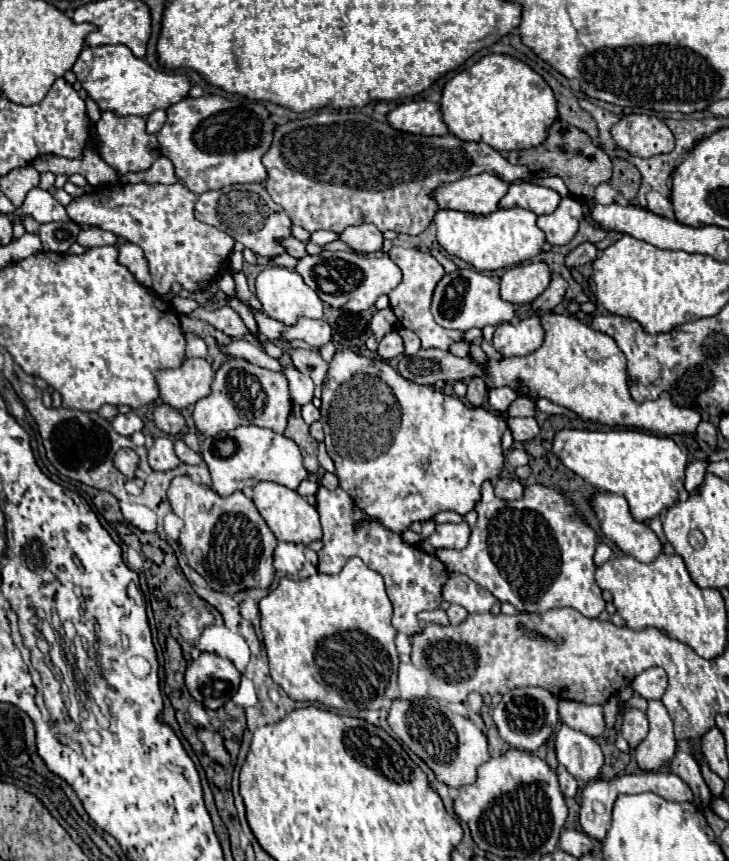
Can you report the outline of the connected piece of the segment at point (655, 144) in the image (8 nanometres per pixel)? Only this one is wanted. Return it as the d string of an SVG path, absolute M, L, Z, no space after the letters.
M628 114L612 126L612 138L630 154L648 158L670 152L674 148L674 134L658 116Z

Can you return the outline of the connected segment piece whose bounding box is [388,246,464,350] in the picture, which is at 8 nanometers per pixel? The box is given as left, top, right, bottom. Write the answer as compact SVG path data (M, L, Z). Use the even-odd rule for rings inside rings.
M394 246L390 252L390 258L400 266L402 270L402 282L388 294L390 298L390 306L396 314L396 318L400 320L400 326L410 328L422 342L422 348L440 348L440 350L448 350L452 342L464 340L464 332L462 330L448 330L442 328L434 322L432 312L430 312L430 302L432 302L432 292L436 288L436 284L442 280L444 276L444 268L442 264L428 252L420 252L416 248L402 248L402 246Z

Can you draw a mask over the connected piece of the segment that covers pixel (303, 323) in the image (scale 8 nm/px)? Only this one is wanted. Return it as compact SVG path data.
M298 318L298 322L294 326L288 326L284 332L284 340L304 340L310 346L320 348L322 344L326 344L332 338L330 326L326 320L312 320L312 318Z

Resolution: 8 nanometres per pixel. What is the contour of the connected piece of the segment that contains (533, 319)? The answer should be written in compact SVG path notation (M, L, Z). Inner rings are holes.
M532 314L524 320L504 322L496 328L492 344L502 356L524 356L534 352L544 340L544 328L540 314Z

